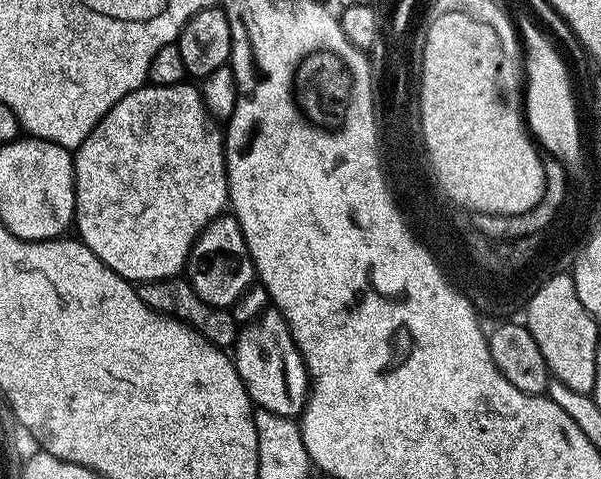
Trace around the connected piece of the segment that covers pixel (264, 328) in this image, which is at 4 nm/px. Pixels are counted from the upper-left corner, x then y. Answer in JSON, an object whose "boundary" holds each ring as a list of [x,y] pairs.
{"boundary":[[[269,308],[266,314],[261,314],[257,322],[253,322],[249,327],[242,329],[237,335],[235,343],[235,361],[237,371],[243,380],[243,384],[249,393],[249,399],[252,400],[254,407],[271,412],[275,416],[284,418],[300,419],[305,413],[305,404],[309,400],[309,372],[305,369],[305,361],[301,358],[301,353],[297,351],[295,340],[289,331],[287,320],[276,308]]]}

